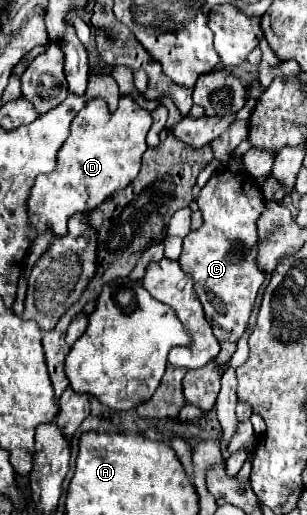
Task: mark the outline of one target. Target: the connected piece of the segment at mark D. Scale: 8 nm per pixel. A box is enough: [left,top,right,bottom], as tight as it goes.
[26,95,150,239]

